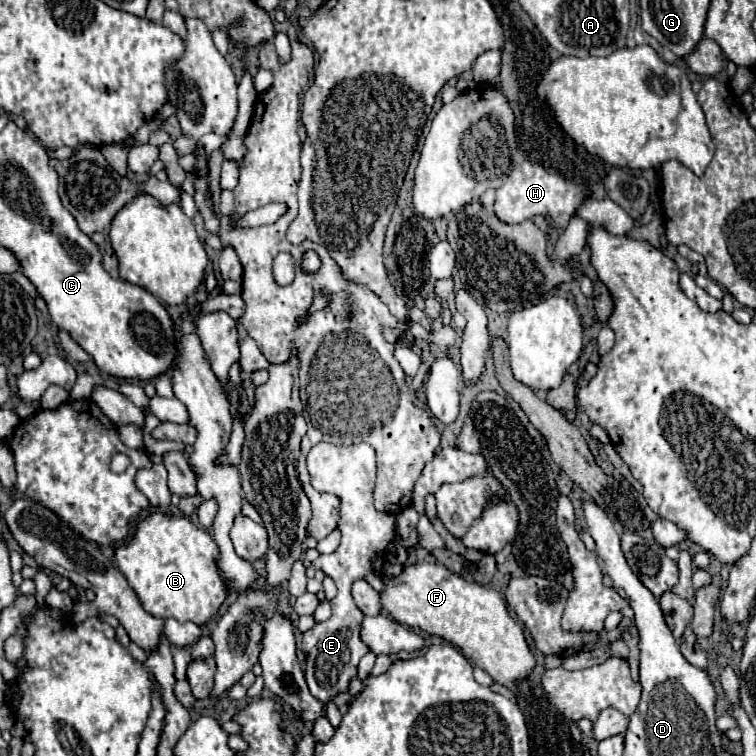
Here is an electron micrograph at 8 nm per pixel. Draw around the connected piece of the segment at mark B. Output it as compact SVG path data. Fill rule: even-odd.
M153 511L139 521L135 535L125 545L115 549L115 563L117 563L119 571L125 575L131 589L137 593L137 597L147 613L151 613L153 617L159 617L159 619L175 617L179 623L193 621L197 625L203 625L217 613L217 609L221 607L221 603L227 597L225 581L219 575L219 569L215 563L217 555L219 555L217 543L205 529L197 527L193 521L189 521L183 515Z

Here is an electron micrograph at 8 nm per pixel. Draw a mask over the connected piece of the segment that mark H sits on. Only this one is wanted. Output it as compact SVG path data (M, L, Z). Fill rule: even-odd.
M525 161L521 165L517 165L511 171L509 179L497 189L493 213L497 215L499 221L509 223L509 225L519 223L519 219L533 219L533 215L549 215L553 225L565 229L569 219L575 215L577 207L585 201L587 195L589 195L589 191L585 187L569 183L561 175L545 171L541 165Z

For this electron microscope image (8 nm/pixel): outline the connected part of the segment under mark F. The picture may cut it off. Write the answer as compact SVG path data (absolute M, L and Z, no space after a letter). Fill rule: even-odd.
M439 563L405 565L395 577L383 575L381 607L401 625L421 629L453 643L475 667L487 671L501 685L527 677L535 667L535 657L525 641L519 621L515 621L501 595L489 587L469 583Z

